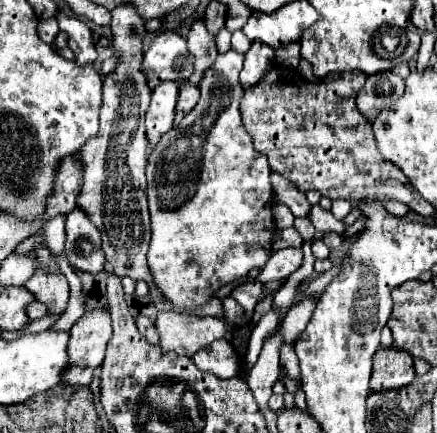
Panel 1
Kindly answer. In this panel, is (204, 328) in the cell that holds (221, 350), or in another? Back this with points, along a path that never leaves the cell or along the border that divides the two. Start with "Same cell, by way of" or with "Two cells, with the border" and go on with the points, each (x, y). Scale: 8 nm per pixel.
Two cells, with the border (192, 358), (199, 350), (205, 349), (207, 346), (210, 346), (213, 342), (216, 342), (217, 340), (223, 338), (227, 338)

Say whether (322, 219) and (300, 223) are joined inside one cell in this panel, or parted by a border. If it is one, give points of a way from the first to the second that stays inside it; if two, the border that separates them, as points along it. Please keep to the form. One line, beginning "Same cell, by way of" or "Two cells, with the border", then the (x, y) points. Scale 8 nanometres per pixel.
Two cells, with the border (308, 217), (309, 220), (313, 223), (313, 226), (315, 227), (315, 230), (318, 234)

